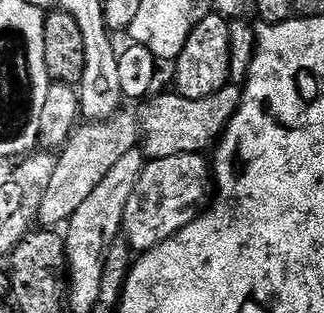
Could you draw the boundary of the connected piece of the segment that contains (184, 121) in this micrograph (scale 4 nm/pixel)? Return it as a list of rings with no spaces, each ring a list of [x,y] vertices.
[[[230,83],[223,91],[207,99],[187,99],[176,91],[169,91],[162,97],[154,96],[145,103],[150,105],[142,104],[138,117],[128,111],[122,111],[111,121],[82,124],[63,150],[65,158],[60,158],[55,179],[52,180],[41,204],[40,224],[45,227],[61,227],[69,222],[75,211],[79,211],[84,201],[90,198],[95,187],[103,183],[115,163],[119,163],[119,159],[123,159],[123,155],[127,155],[132,149],[138,148],[137,140],[140,137],[145,140],[144,152],[153,159],[188,153],[204,154],[212,150],[241,108],[243,93],[238,86],[236,89],[235,85]]]

